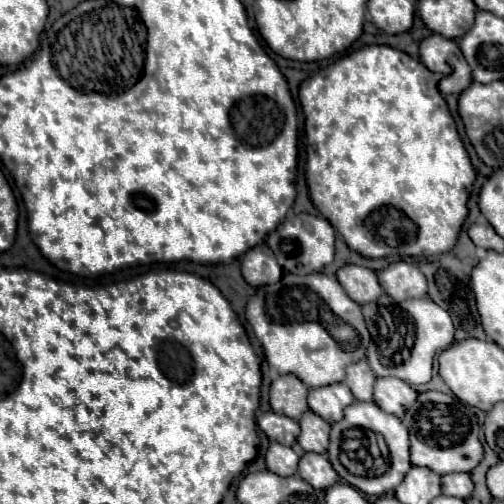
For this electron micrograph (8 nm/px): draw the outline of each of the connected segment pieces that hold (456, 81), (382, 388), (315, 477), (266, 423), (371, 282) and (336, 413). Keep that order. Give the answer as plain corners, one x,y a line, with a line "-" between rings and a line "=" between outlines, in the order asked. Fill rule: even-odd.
433,33
421,41
419,51
421,51
421,63
425,63
429,71
441,75
439,91
443,95
449,93
459,95
473,81
469,65
465,63
459,45
453,39
=
377,377
373,401
385,413
403,417
405,411
415,403
415,399
417,399
417,391
409,383
393,377
=
303,453
299,461
299,475
317,489
329,489
339,479
327,455
321,455
321,453
=
273,411
257,413
257,425
261,427
261,431
267,433
271,441
285,443
285,445
293,445
301,433
301,427
295,419
273,413
=
361,265
341,267
337,271
337,279
345,287
347,295
359,305
369,303
369,301
377,299
383,293
375,271
371,271
367,267
361,267
=
333,383
311,389
307,401
313,413
321,415
327,423
337,423
337,419
343,415
343,409
349,407
355,399
345,383

